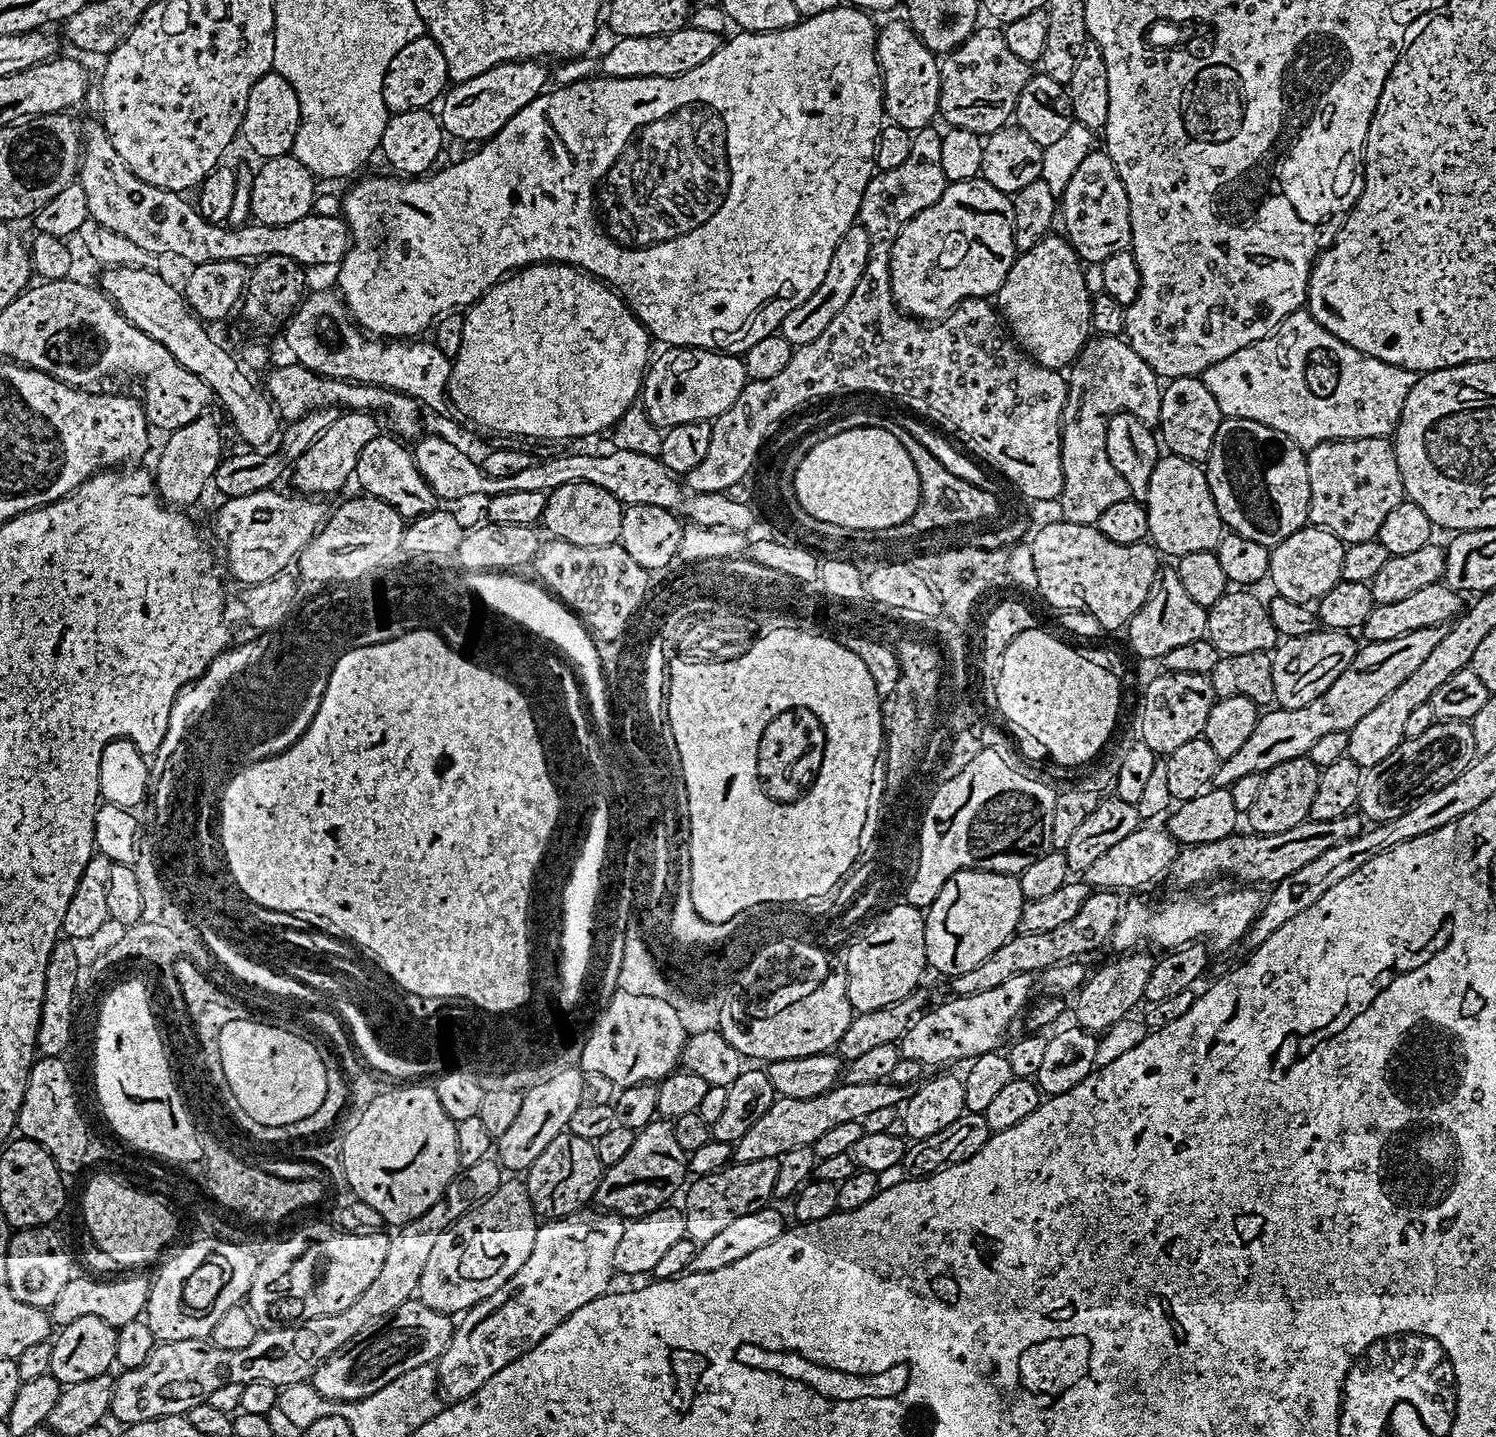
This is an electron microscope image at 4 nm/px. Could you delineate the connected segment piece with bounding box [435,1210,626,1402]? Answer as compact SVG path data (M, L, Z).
M588 1211L541 1223L536 1230L534 1250L522 1262L522 1270L459 1317L446 1350L435 1363L438 1387L449 1401L464 1400L474 1394L502 1366L526 1354L574 1310L594 1302L594 1298L613 1287L614 1250L626 1220L614 1212Z

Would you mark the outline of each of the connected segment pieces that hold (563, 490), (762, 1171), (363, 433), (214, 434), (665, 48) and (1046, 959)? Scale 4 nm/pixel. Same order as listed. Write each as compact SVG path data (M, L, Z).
M570 482L548 493L542 524L548 527L549 537L574 542L574 546L610 546L619 541L624 510L625 505L614 494L602 490L602 486Z
M762 1158L758 1162L745 1164L732 1162L713 1176L695 1177L683 1193L685 1237L693 1240L698 1246L705 1244L710 1242L710 1238L714 1238L714 1234L718 1234L718 1230L725 1228L729 1222L734 1222L734 1218L742 1218L742 1214L750 1214L765 1207L773 1199L772 1192L775 1178L778 1177L778 1166L777 1158Z
M345 411L343 414L337 415L336 421L326 430L322 430L322 434L314 442L314 446L310 446L310 450L306 450L291 465L290 476L292 472L291 487L297 493L311 496L313 498L328 498L331 492L336 492L344 483L351 481L355 477L355 466L358 463L359 454L370 442L370 438L374 438L378 434L376 428L377 417L371 412L353 412Z
M206 410L194 421L186 426L179 427L178 430L169 433L165 437L165 444L160 452L160 461L154 467L154 479L157 493L165 505L168 506L188 506L192 504L204 492L204 487L213 483L216 471L222 459L222 434L217 418Z
M685 26L674 33L658 34L654 37L619 37L617 43L600 60L599 71L606 76L638 78L639 76L681 76L694 66L702 66L720 49L721 34L695 26Z
M1096 890L1088 895L1082 908L1066 926L1057 926L1055 930L1046 930L1040 934L1020 932L1007 940L994 954L987 956L982 963L974 966L974 970L966 970L966 974L951 977L952 992L958 996L978 994L982 990L994 990L994 986L1002 986L1006 978L1014 978L1025 974L1040 974L1055 964L1063 964L1073 958L1084 958L1087 952L1096 952L1103 944L1112 939L1112 931L1122 911L1122 900L1112 890Z

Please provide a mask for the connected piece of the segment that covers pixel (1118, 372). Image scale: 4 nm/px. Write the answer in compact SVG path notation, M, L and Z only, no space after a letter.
M1093 335L1084 343L1084 348L1076 355L1066 372L1068 393L1066 406L1060 415L1060 466L1062 468L1062 488L1058 499L1061 502L1064 519L1075 524L1095 525L1096 520L1106 510L1106 506L1114 506L1114 502L1129 499L1126 482L1114 470L1107 454L1106 434L1108 420L1121 411L1126 404L1159 405L1162 391L1161 381L1156 372L1134 354L1127 339L1119 335Z

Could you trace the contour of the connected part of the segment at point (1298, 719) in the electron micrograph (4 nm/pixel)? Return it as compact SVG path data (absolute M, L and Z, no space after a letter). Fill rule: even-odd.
M1441 625L1426 626L1422 630L1410 630L1410 634L1402 634L1402 638L1390 638L1390 642L1368 642L1357 651L1356 657L1330 682L1330 686L1314 702L1306 706L1297 708L1277 707L1276 712L1268 712L1259 717L1254 726L1254 734L1246 738L1241 748L1235 754L1230 754L1228 760L1221 760L1219 766L1214 770L1214 778L1211 787L1231 788L1238 778L1244 778L1251 772L1265 773L1278 762L1286 762L1290 758L1307 756L1310 746L1322 738L1322 734L1334 734L1335 732L1348 732L1386 694L1398 690L1422 662L1426 662L1426 657L1430 655L1430 650L1442 642L1445 629Z

